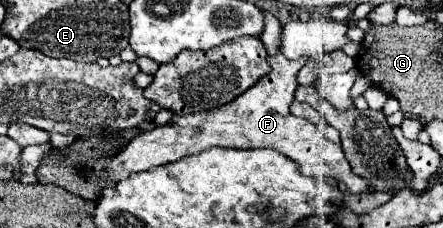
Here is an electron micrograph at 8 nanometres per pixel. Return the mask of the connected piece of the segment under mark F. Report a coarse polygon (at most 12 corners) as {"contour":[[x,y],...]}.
{"contour":[[305,59],[271,71],[217,109],[173,115],[99,173],[121,181],[213,145],[269,147],[307,177],[373,193],[341,143],[291,115]]}

